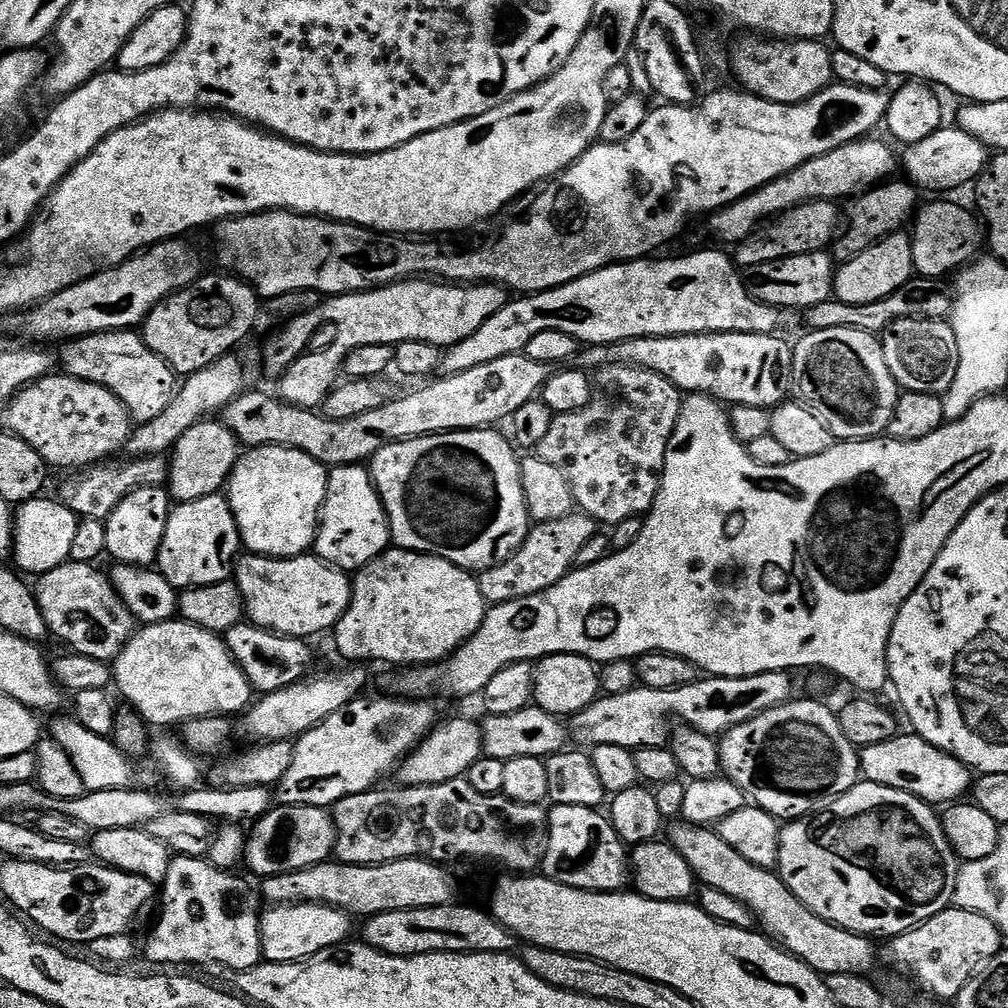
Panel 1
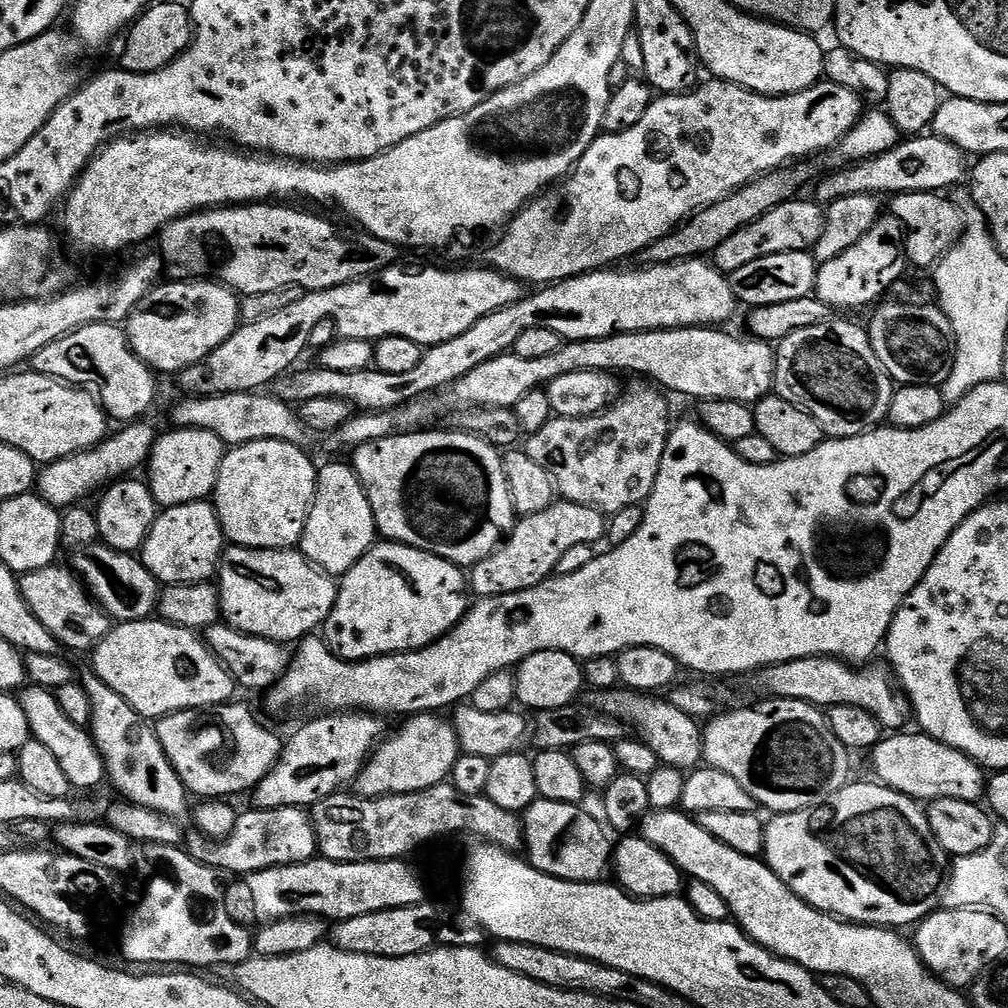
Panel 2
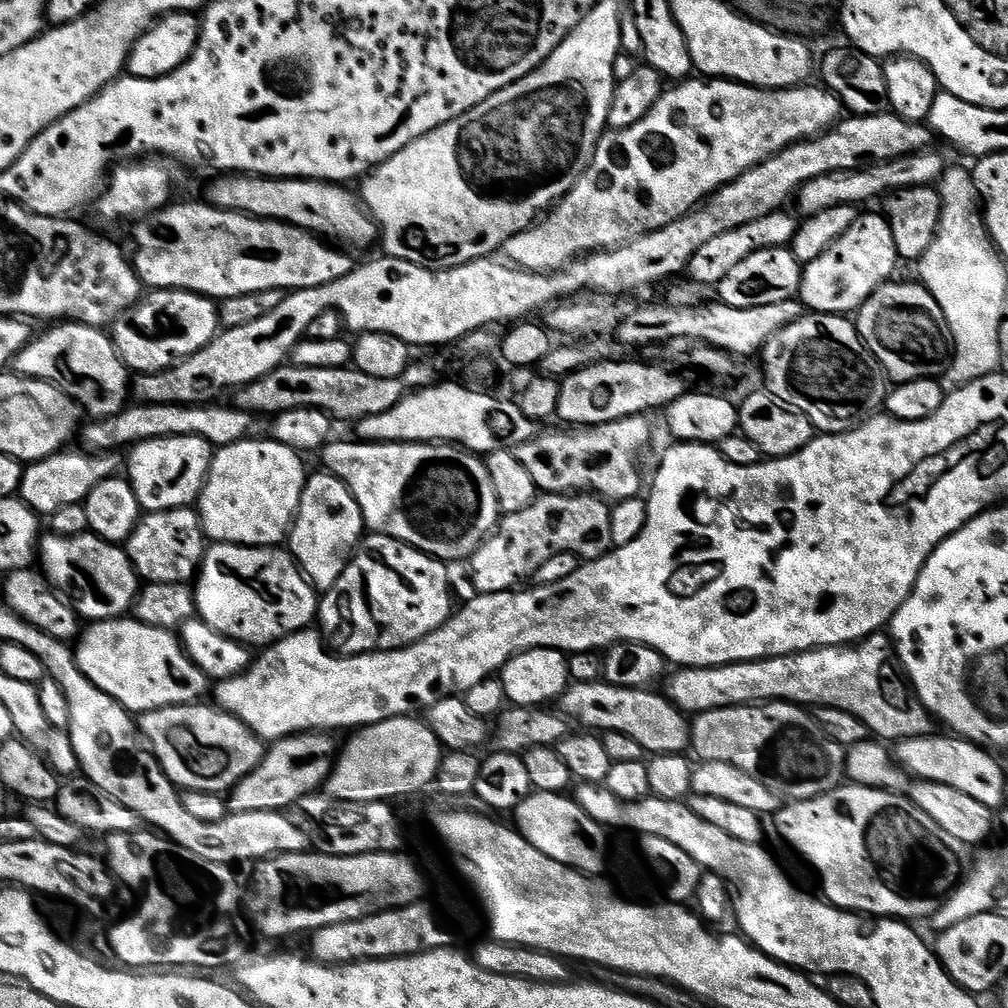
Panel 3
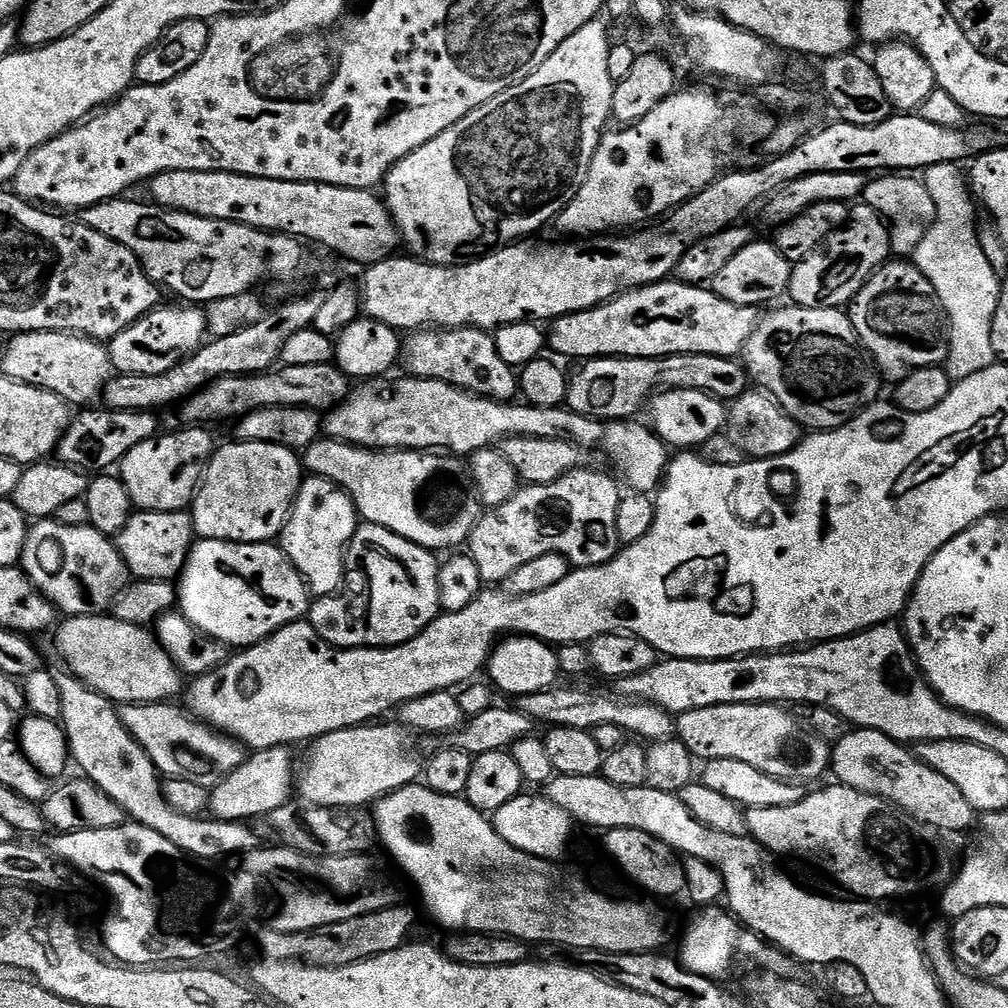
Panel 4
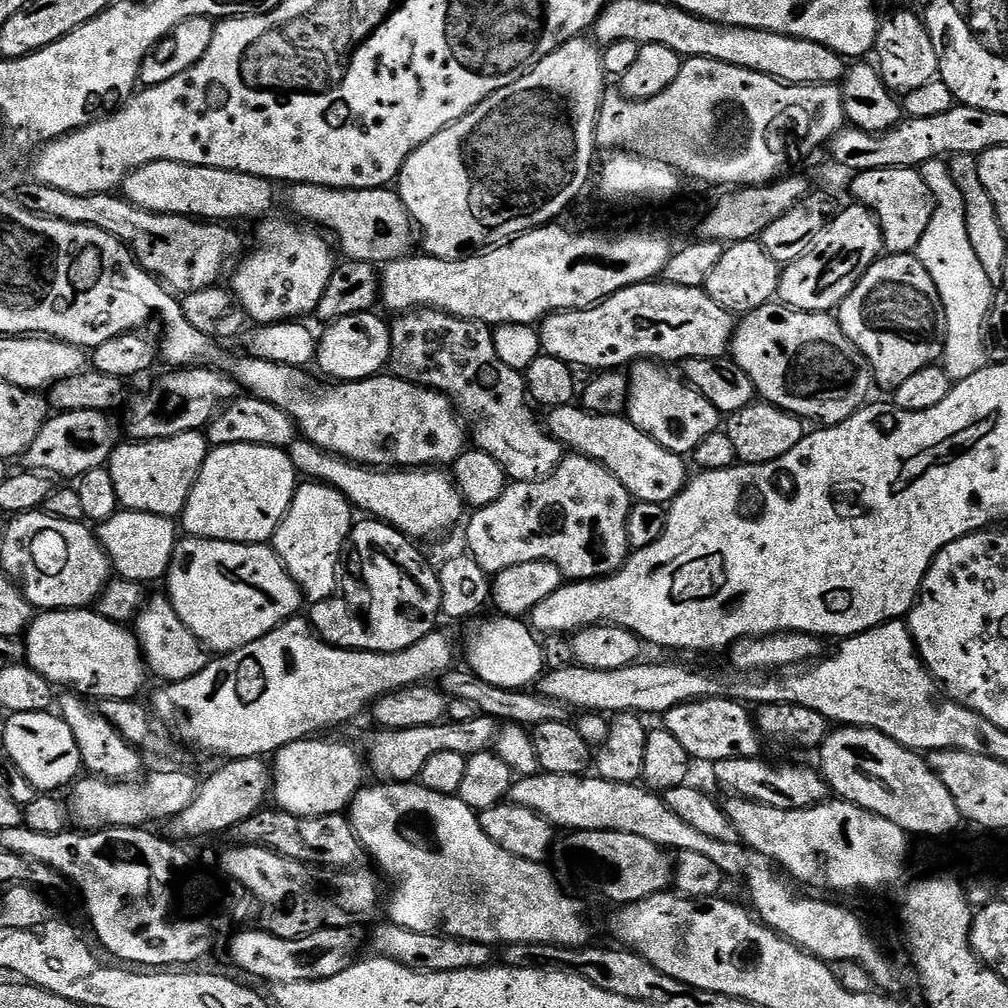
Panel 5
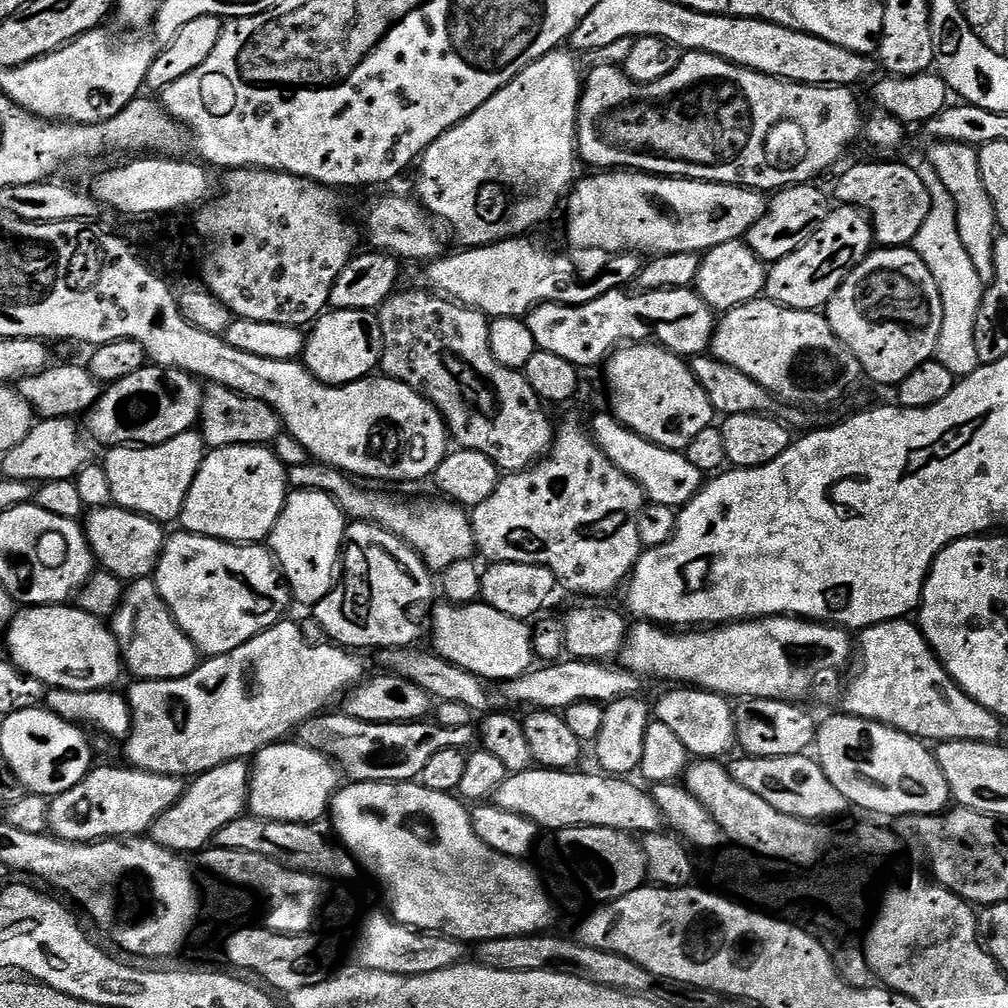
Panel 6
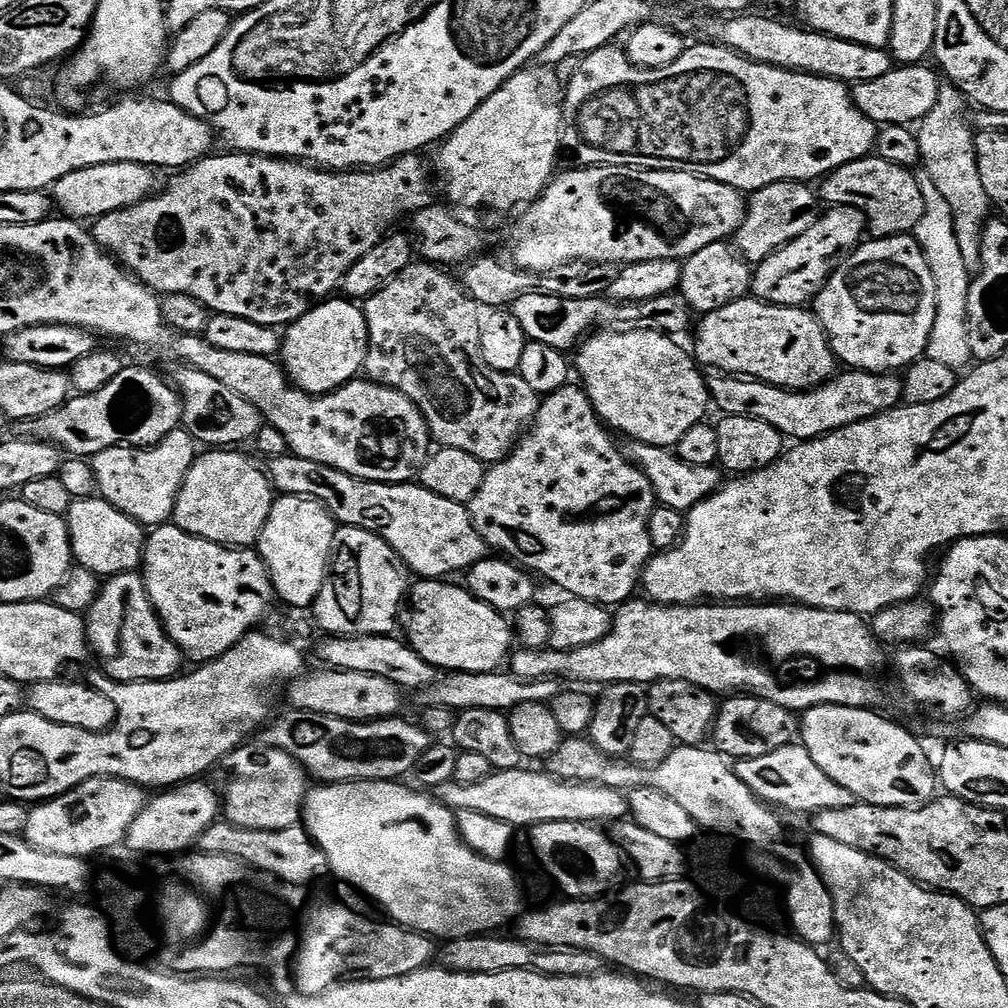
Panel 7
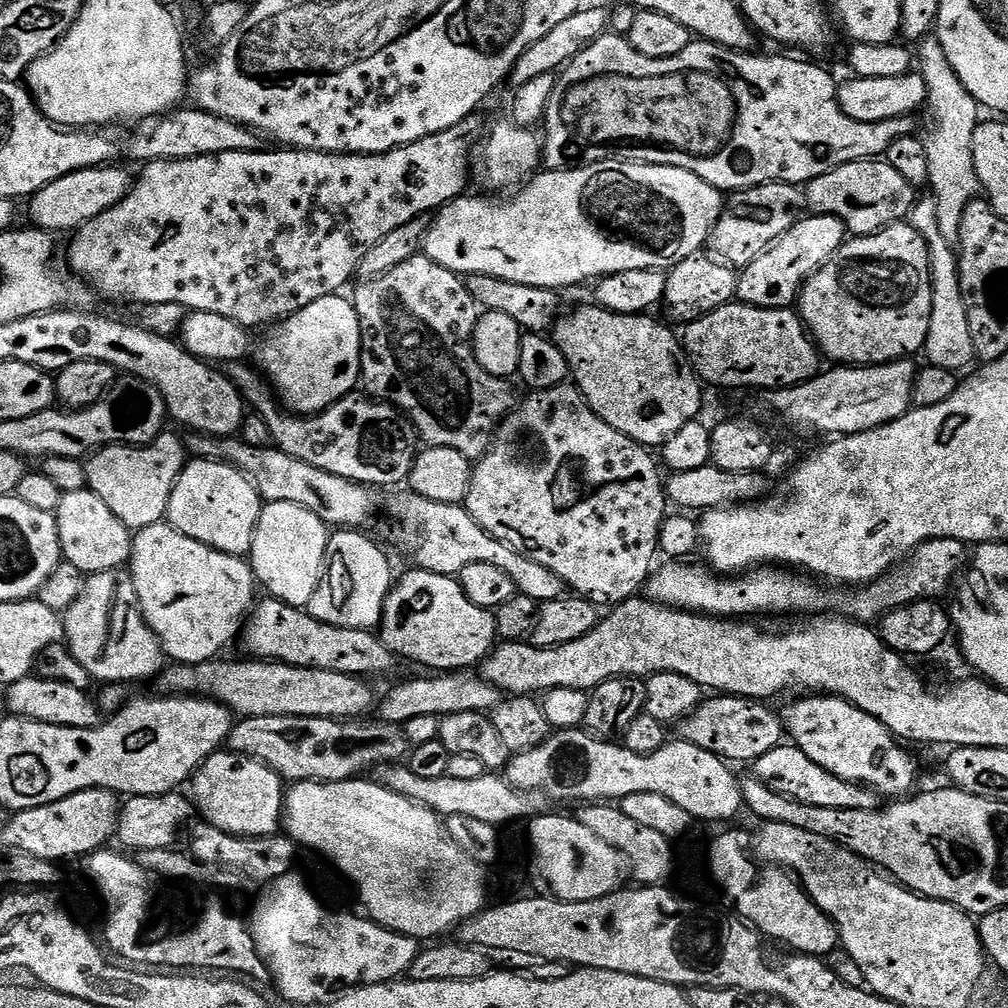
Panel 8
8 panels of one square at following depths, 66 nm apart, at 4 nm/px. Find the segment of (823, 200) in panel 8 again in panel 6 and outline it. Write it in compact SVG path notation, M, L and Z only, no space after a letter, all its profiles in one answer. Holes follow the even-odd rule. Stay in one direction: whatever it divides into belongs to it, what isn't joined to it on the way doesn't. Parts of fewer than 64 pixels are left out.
M856 164L837 178L836 196L841 205L867 213L875 243L886 248L903 248L915 241L932 201L916 168L908 164Z

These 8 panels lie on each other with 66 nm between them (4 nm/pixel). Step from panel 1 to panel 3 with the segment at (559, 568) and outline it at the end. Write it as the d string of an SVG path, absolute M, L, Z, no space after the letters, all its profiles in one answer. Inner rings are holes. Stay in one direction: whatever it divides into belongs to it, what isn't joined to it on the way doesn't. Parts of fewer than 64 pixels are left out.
M540 494L533 504L526 506L524 510L517 512L509 512L501 519L497 529L491 536L485 540L484 545L476 551L470 558L470 565L472 564L472 584L476 587L477 593L483 594L485 592L510 592L517 587L519 580L531 581L538 569L548 561L548 559L557 552L574 552L580 557L581 561L587 562L589 560L596 560L599 556L605 556L606 553L613 551L614 545L611 540L611 516L612 508L600 496L596 494Z

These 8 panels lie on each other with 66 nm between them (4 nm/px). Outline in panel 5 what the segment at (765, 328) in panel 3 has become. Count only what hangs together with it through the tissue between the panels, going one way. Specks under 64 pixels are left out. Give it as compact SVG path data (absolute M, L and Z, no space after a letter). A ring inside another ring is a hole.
M667 282L635 284L634 286L626 286L622 290L618 290L613 296L607 296L605 300L592 305L591 308L571 308L565 312L551 312L549 316L544 317L538 324L540 351L545 356L558 358L570 366L575 366L577 369L596 368L592 370L620 370L637 360L655 360L657 362L669 362L668 360L683 362L690 358L714 358L715 360L719 360L729 351L732 343L732 334L734 331L734 316L733 320L732 316L733 313L729 309L720 306L718 302L714 302L714 298L710 298L703 287L691 288L690 286L678 286L677 284Z

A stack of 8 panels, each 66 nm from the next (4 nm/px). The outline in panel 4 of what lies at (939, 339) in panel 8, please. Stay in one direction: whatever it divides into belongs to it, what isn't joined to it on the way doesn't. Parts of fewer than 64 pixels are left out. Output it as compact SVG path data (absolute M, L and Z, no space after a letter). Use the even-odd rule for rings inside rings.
M938 162L923 169L924 185L936 203L936 217L918 246L914 263L928 279L944 307L948 322L946 371L954 382L986 370L996 360L992 323L998 310L1002 281L980 245L981 229L976 228L974 189L959 163Z

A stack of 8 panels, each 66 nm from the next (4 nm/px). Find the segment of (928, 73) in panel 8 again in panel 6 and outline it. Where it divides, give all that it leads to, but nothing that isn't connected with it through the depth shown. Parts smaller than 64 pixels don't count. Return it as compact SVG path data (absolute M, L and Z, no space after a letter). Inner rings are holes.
M936 142L931 146L933 148L926 156L926 163L934 166L938 178L942 180L942 186L946 186L950 198L954 198L958 218L958 238L962 238L962 246L966 246L966 254L970 254L974 270L978 270L982 278L991 278L994 274L994 246L998 239L998 225L992 199L990 194L986 194L986 186L982 182L977 149L970 144L951 142Z

